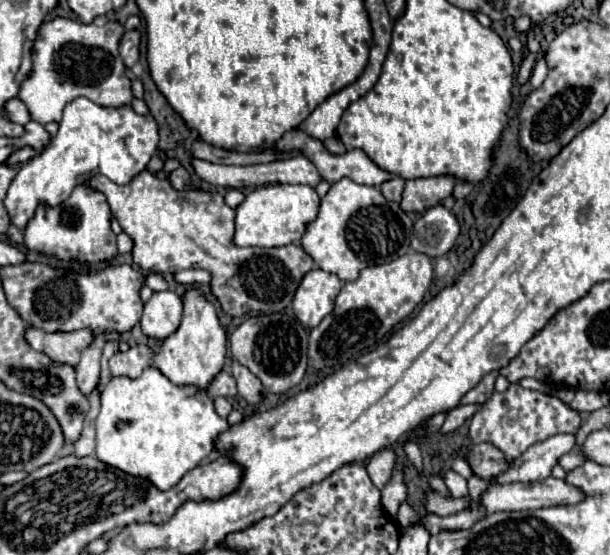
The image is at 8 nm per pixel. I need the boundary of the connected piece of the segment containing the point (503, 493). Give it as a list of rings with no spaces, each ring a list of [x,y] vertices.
[[[547,478],[531,484],[491,484],[481,496],[479,504],[487,514],[503,510],[535,510],[559,504],[577,504],[583,494],[563,480]]]

